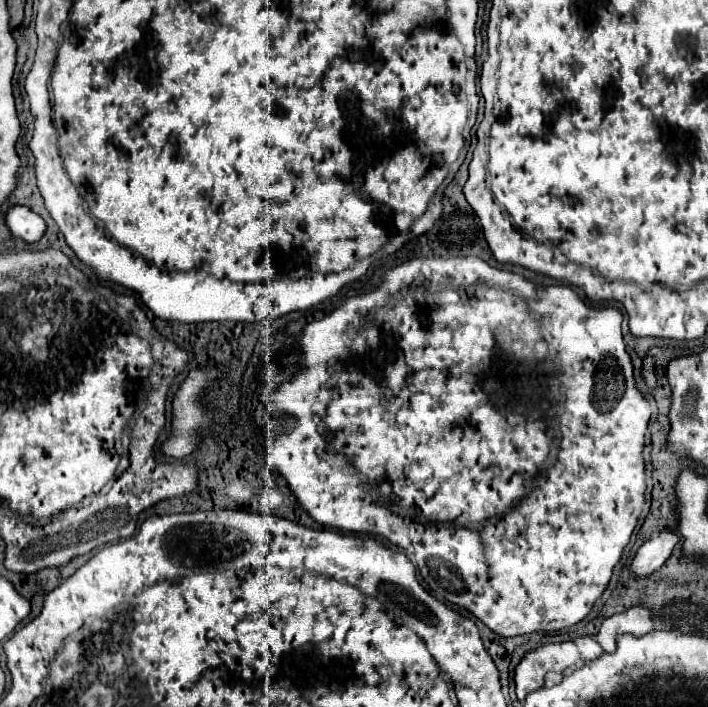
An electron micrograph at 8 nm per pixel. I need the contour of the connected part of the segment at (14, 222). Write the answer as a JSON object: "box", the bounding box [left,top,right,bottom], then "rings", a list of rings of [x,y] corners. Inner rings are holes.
{"box":[5,205,45,243],"rings":[[[25,205],[9,207],[5,213],[5,225],[15,237],[27,243],[35,243],[45,233],[45,221]]]}

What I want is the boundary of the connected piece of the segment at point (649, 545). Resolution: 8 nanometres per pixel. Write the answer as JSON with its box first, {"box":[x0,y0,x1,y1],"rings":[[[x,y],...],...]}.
{"box":[631,527,681,575],"rings":[[[665,527],[663,531],[659,531],[657,535],[649,537],[637,551],[637,557],[633,559],[631,571],[635,575],[649,575],[653,571],[657,571],[671,555],[673,547],[681,541],[677,531],[671,531],[669,527]]]}

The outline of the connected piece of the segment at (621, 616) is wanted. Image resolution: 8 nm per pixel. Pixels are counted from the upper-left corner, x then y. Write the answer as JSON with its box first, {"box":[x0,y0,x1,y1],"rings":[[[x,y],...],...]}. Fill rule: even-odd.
{"box":[597,607,655,653],"rings":[[[631,607],[623,613],[615,613],[609,619],[603,621],[599,633],[597,633],[597,641],[603,647],[605,653],[613,653],[615,651],[615,637],[619,633],[631,633],[631,635],[647,635],[653,627],[655,627],[655,617],[651,613],[651,609],[647,607]]]}

